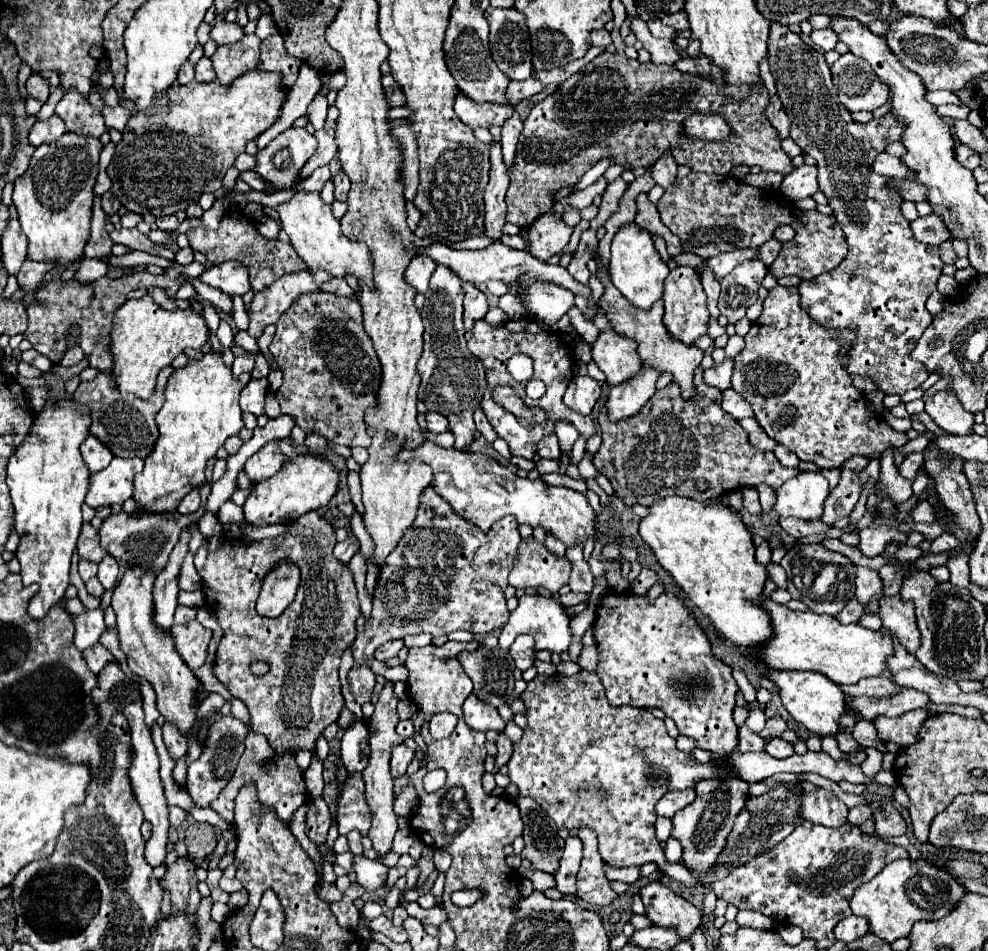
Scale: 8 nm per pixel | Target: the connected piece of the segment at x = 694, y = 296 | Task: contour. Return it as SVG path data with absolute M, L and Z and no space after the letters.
M675 267L669 273L667 283L665 283L665 293L663 293L663 301L665 301L663 323L665 323L667 331L671 333L671 337L693 343L695 339L699 339L701 335L707 333L709 311L707 311L705 299L707 299L707 295L705 295L701 279L693 267Z

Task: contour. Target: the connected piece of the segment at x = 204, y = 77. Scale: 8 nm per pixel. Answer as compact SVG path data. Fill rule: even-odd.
M207 57L199 59L199 63L195 65L195 81L199 81L199 83L215 81L215 71L211 67L211 59L207 59Z

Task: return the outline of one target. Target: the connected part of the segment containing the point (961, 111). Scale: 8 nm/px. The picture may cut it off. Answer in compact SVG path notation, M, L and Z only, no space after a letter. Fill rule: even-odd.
M940 105L937 112L942 117L951 117L966 120L971 110L967 106L957 107L956 105Z

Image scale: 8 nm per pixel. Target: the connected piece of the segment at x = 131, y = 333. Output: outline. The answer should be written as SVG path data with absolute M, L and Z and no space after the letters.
M149 295L125 301L113 313L113 329L109 335L109 353L113 357L111 377L119 393L133 393L139 399L149 399L155 393L157 373L171 365L185 349L201 351L207 343L207 323L193 309L161 309Z

